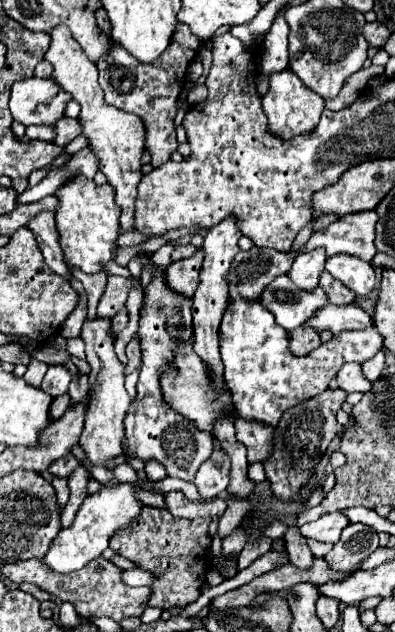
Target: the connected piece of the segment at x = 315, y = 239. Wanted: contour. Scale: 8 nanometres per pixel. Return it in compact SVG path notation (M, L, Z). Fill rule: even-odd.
M376 210L342 216L336 222L332 222L328 228L314 232L304 252L322 246L326 248L328 256L344 252L344 254L358 256L366 262L372 262L372 258L376 256L376 246L374 246L376 222L378 222Z

